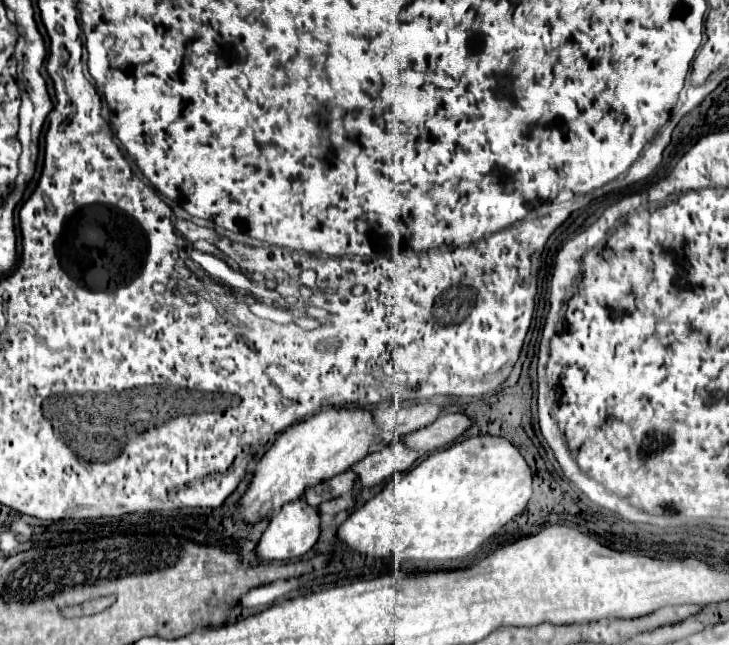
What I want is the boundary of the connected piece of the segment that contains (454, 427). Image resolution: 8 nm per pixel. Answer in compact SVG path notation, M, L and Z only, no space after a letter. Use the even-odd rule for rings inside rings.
M444 414L438 420L434 420L432 424L406 434L404 436L404 446L408 450L420 452L420 454L430 454L446 444L450 444L452 440L456 440L468 426L472 424L472 420L464 414Z

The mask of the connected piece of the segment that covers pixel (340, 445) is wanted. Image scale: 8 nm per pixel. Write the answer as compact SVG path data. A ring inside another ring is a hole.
M360 408L322 410L316 416L290 426L276 438L272 448L254 466L252 480L238 502L234 518L244 524L256 524L258 510L264 502L272 502L274 516L284 504L302 500L308 488L322 484L324 480L340 472L346 472L352 464L362 460L370 452L370 448L378 442L380 438L378 434L380 428L374 416Z

